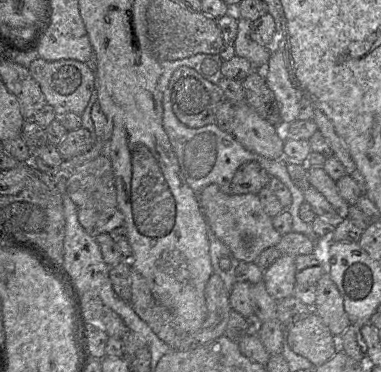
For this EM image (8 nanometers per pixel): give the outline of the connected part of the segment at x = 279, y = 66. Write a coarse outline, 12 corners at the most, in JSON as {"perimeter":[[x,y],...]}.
{"perimeter":[[273,51],[264,78],[282,127],[298,119],[299,91],[282,51]]}

